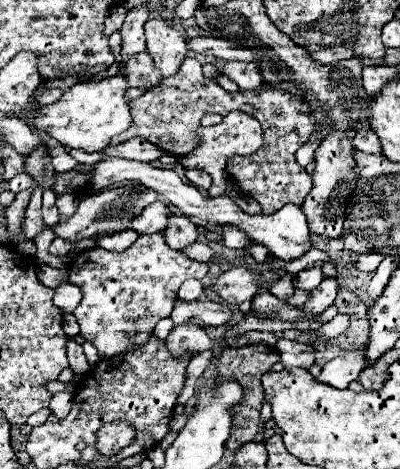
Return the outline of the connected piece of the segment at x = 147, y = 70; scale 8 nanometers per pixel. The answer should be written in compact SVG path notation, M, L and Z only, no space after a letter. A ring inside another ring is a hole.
M137 53L131 55L127 61L113 63L105 75L125 75L131 87L141 87L143 81L149 81L151 87L161 83L161 77L157 77L157 69L153 69L153 59L149 53Z

